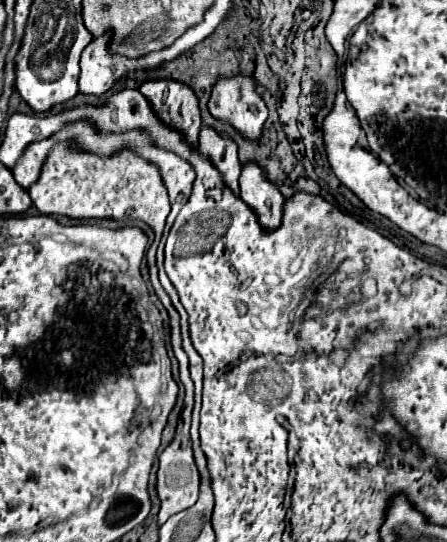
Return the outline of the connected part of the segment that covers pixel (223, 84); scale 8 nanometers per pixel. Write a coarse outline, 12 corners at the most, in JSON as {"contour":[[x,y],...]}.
{"contour":[[253,77],[219,79],[209,113],[249,141],[263,137],[267,107]]}

